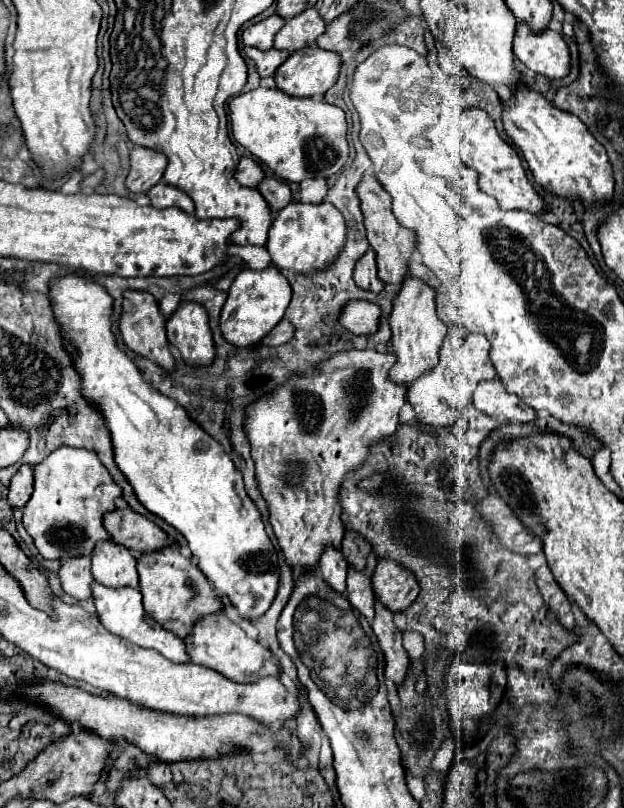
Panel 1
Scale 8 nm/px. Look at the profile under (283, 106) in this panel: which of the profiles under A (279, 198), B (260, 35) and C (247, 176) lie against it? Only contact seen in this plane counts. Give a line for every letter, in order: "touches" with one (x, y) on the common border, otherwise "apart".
A: touches (281, 179)
B: apart
C: touches (255, 159)

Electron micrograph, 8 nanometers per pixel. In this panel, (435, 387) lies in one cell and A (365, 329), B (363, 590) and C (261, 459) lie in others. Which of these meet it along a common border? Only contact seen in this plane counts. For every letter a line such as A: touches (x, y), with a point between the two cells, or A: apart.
A: apart
B: apart
C: touches (407, 392)

